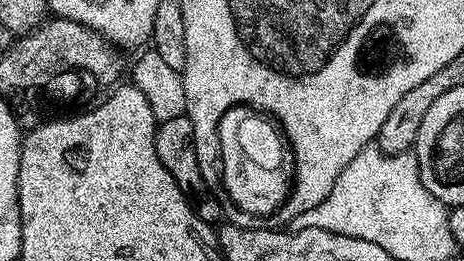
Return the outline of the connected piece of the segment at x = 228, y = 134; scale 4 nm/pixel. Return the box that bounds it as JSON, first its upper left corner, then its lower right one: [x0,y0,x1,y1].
[217,105,293,217]

